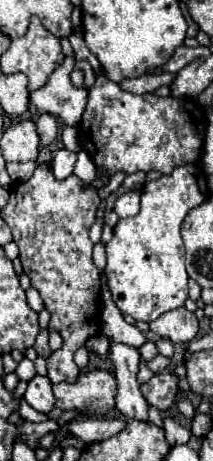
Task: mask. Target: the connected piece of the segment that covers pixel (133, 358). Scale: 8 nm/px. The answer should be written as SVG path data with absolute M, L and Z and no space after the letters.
M111 344L109 346L109 360L113 364L113 372L117 378L117 396L115 406L117 410L133 420L147 420L147 400L137 382L139 370L139 350L127 344Z

